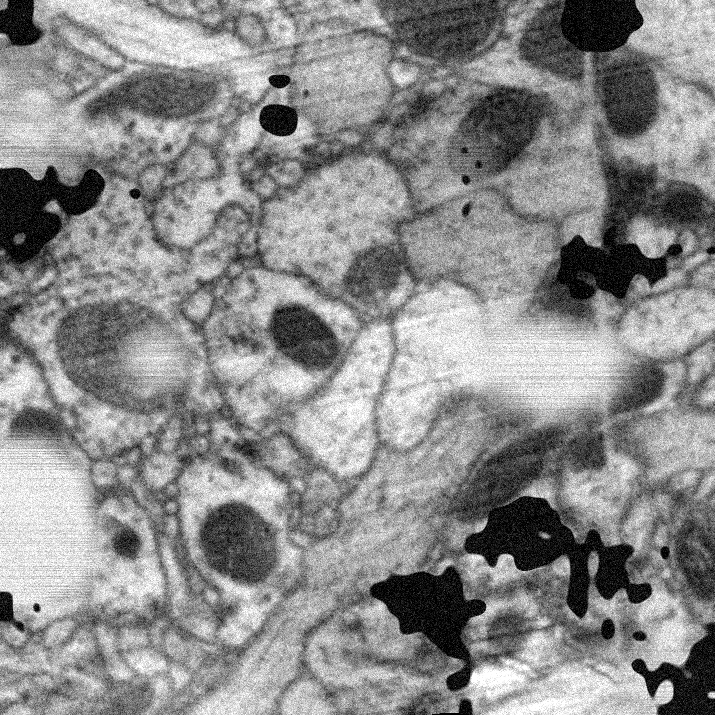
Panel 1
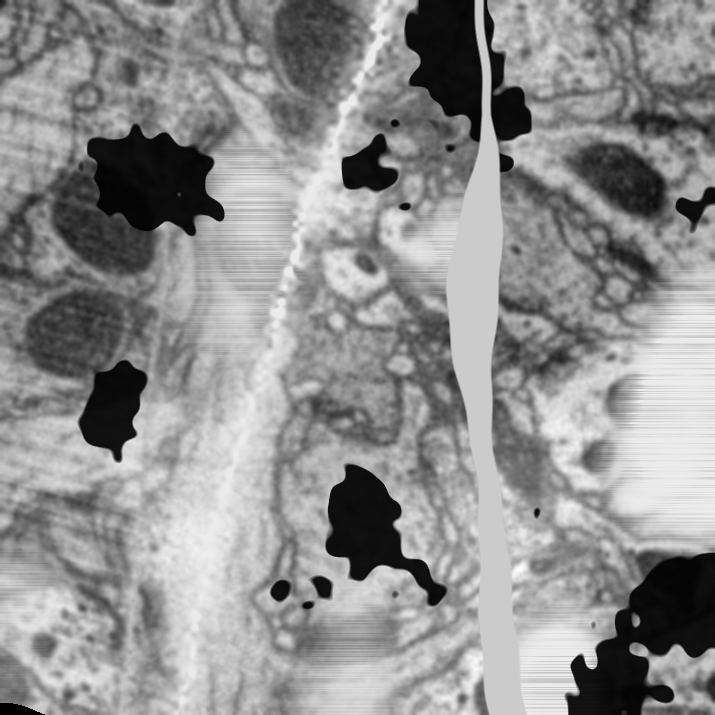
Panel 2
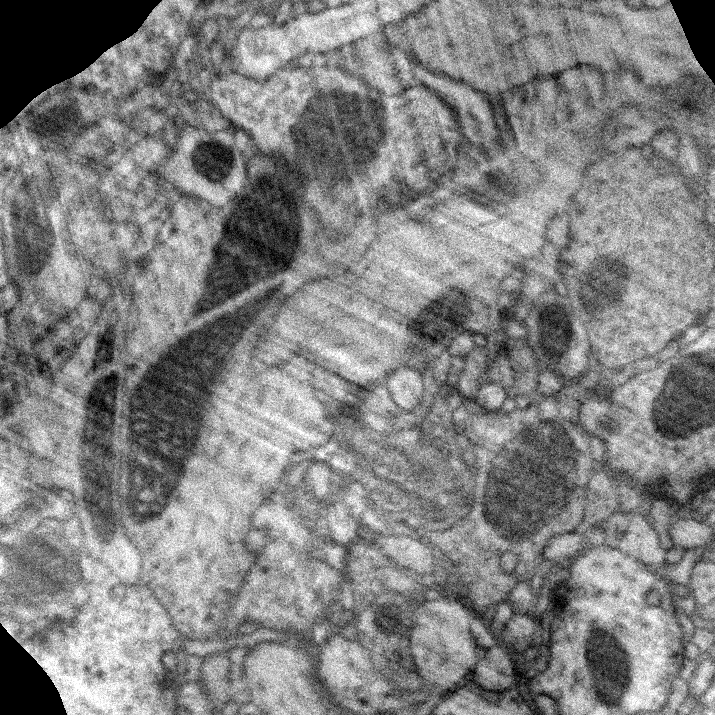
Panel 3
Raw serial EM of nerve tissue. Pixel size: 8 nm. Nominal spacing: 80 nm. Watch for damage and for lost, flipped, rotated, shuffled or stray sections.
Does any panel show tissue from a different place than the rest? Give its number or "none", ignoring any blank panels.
1

